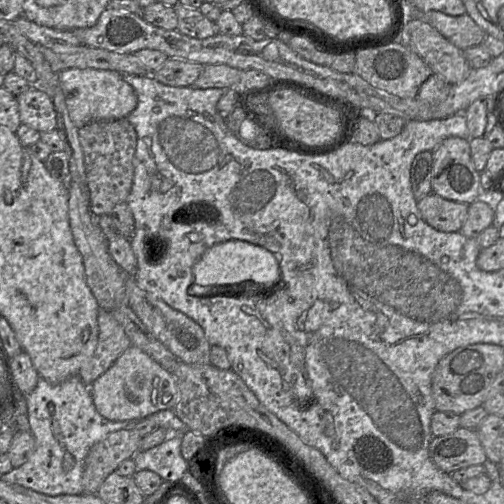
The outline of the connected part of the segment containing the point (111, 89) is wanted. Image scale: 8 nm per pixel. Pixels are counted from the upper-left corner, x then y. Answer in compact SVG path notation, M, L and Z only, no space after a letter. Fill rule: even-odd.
M71 68L58 73L69 116L79 129L101 120L126 118L137 106L137 96L121 73L110 70Z

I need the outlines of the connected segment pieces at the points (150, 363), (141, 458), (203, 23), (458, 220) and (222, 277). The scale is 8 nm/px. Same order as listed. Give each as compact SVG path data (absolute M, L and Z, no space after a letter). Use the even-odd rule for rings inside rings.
M133 345L90 385L90 390L97 412L110 421L142 420L158 411L173 409L178 402L174 376Z
M170 434L170 436L160 445L155 446L146 451L138 451L132 458L134 460L136 470L149 470L158 474L163 481L170 483L180 481L183 474L188 470L189 463L180 452L181 434Z
M180 3L175 7L178 26L177 30L197 39L206 39L219 33L216 22L205 17L199 9L188 8Z
M432 192L417 200L423 220L443 232L457 232L461 229L467 217L468 205L447 200Z
M243 240L213 245L193 267L193 283L200 286L231 286L244 282L268 284L277 280L280 280L280 268L276 257L267 249Z

